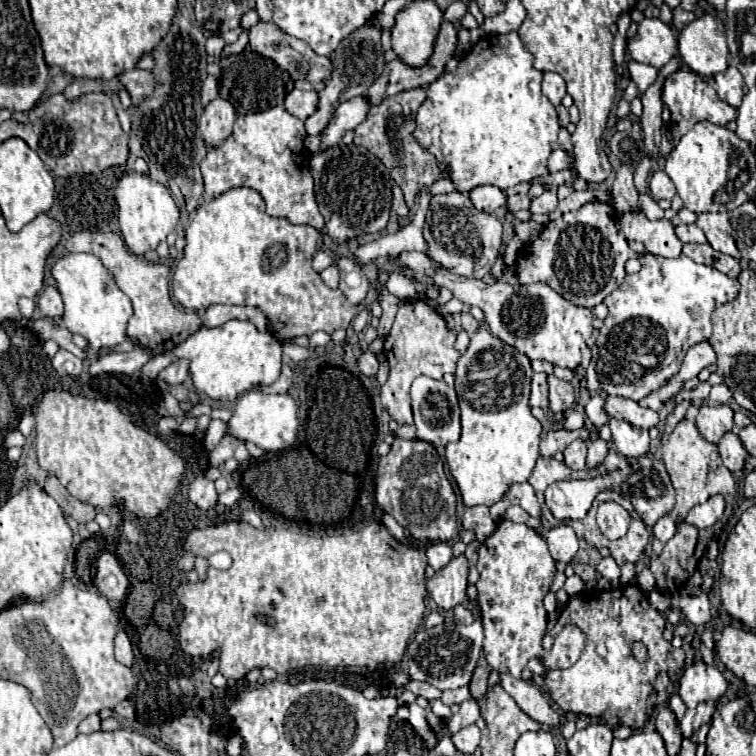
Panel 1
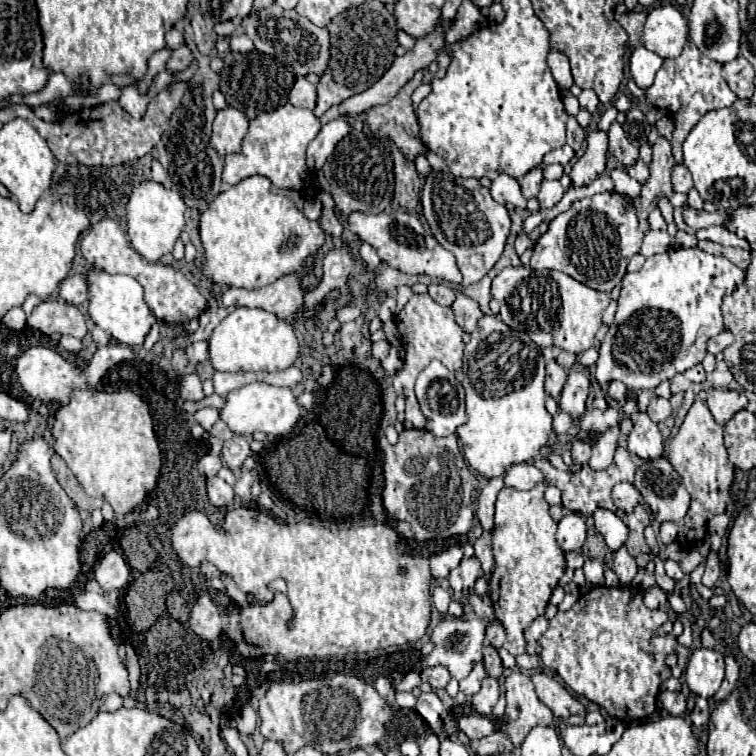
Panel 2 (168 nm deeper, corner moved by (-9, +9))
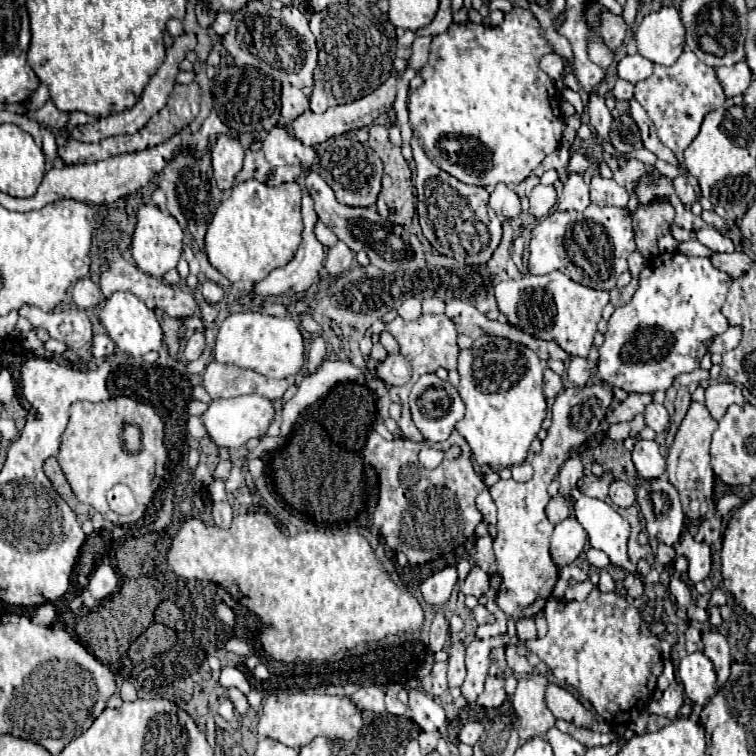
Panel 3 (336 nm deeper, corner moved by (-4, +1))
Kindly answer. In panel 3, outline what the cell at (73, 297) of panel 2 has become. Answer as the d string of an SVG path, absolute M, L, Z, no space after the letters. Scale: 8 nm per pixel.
M89 277L85 279L79 279L75 285L73 285L73 303L79 307L79 309L95 309L101 301L103 301L103 295L101 295L101 289L97 283L93 283Z

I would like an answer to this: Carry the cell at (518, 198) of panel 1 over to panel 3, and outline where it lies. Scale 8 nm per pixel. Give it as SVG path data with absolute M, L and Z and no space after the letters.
M529 175L525 181L521 181L519 185L515 185L513 189L515 189L515 193L517 193L519 197L527 197L537 183L539 183L539 177L537 177L537 175Z

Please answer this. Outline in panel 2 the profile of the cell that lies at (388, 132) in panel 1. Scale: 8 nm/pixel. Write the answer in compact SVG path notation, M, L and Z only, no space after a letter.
M418 71L400 91L398 95L388 101L386 105L378 105L376 107L368 109L364 113L364 123L366 127L378 135L378 139L386 141L390 139L402 153L406 159L414 161L418 155L424 155L424 141L420 137L420 127L418 127L418 119L416 119L416 113L414 113L414 107L412 107L412 93L416 87L422 85L422 71Z

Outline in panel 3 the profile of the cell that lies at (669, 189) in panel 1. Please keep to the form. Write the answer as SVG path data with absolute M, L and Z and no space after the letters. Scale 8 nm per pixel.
M679 175L673 179L673 185L675 185L675 191L677 191L677 197L685 203L685 205L693 205L697 201L697 195L695 195L695 189L693 185L689 183L687 177Z

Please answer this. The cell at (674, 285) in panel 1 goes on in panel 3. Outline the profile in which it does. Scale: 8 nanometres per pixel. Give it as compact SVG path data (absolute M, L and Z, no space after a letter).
M673 251L665 253L665 261L653 259L647 263L639 275L639 287L633 299L617 307L609 319L605 343L599 347L599 379L627 393L655 393L669 389L681 373L697 369L701 357L707 353L709 341L729 327L729 321L721 313L729 285L731 277L715 269L707 257L689 257Z

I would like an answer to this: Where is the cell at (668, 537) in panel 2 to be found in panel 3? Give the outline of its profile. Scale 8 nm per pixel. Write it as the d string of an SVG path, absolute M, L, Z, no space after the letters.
M659 545L659 547L657 547L655 561L657 561L659 565L671 565L671 563L675 561L675 549L669 547L669 545Z

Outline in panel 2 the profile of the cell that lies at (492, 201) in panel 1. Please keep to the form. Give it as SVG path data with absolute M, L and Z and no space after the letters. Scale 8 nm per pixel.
M500 173L492 185L490 185L490 195L496 203L502 203L502 205L512 205L512 207L520 207L520 209L526 209L526 199L522 197L520 193L520 185L514 177L506 175L506 173Z

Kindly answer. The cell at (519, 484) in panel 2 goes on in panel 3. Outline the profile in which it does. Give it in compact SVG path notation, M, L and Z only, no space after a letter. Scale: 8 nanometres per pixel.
M521 463L521 465L515 465L513 469L513 479L515 481L529 481L529 477L533 475L533 467L531 467L531 463Z

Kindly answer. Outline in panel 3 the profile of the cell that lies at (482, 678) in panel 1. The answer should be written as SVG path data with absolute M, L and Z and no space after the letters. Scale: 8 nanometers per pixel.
M497 647L491 651L491 669L489 675L497 675L501 677L507 669L507 661L505 661L505 647Z

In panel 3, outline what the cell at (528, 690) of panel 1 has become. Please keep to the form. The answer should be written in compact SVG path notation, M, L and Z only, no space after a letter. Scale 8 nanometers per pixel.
M551 683L545 693L545 701L557 719L565 719L565 721L569 721L577 727L585 727L585 729L591 727L591 723L593 723L591 711L585 709L581 705L581 701L567 689Z

